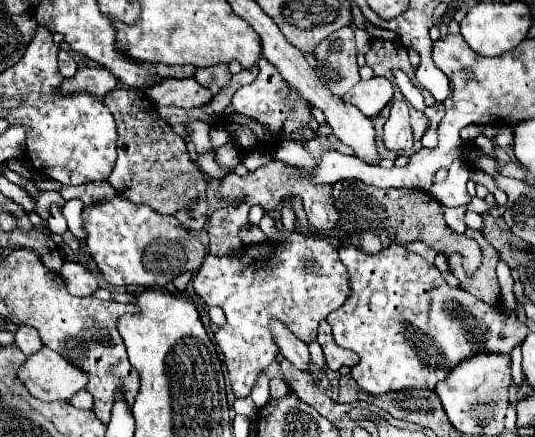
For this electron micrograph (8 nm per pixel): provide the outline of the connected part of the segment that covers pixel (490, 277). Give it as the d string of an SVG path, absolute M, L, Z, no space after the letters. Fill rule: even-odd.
M468 227L465 234L479 244L482 253L482 265L480 265L480 269L474 275L466 275L464 269L462 269L462 257L458 253L454 253L454 255L448 257L450 271L460 279L462 289L466 289L468 293L476 295L478 299L482 299L488 305L500 307L500 285L498 285L498 277L496 277L499 254L486 241L481 232Z

